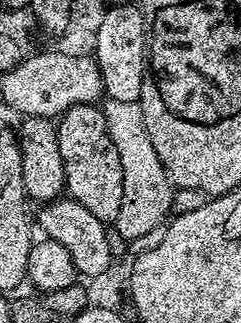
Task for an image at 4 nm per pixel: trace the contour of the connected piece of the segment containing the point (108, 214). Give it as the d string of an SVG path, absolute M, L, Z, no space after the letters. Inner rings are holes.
M98 104L74 105L67 109L57 121L57 143L61 147L61 163L65 167L65 193L68 198L81 207L85 207L92 215L97 215L104 223L114 223L118 212L121 211L122 169L117 148L109 137L106 127L106 117Z

